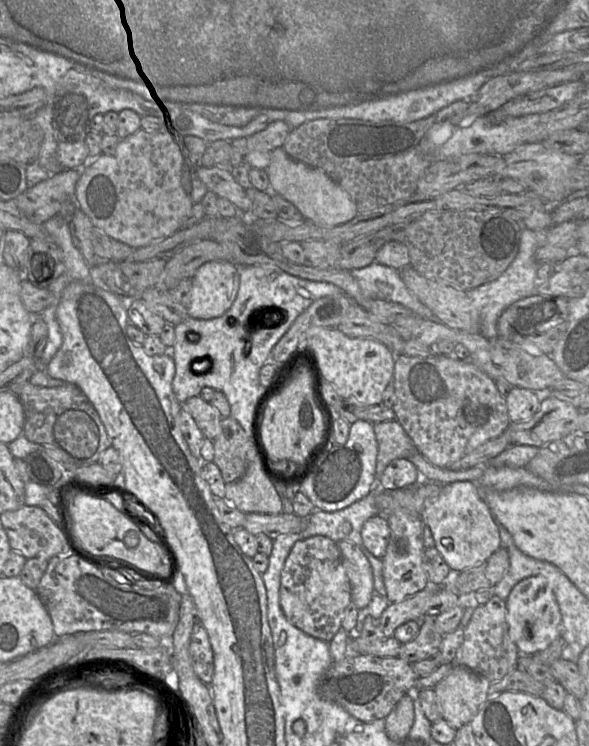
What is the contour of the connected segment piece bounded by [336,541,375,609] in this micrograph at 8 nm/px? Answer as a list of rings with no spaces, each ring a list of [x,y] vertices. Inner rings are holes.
[[[336,542],[342,555],[342,563],[351,584],[351,601],[358,609],[366,607],[374,592],[371,564],[360,547],[353,542]]]

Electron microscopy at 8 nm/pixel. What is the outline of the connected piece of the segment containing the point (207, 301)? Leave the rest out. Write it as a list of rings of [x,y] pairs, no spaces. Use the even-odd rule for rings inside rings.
[[[215,260],[201,265],[191,279],[188,316],[213,319],[223,315],[236,299],[240,267],[233,262]]]

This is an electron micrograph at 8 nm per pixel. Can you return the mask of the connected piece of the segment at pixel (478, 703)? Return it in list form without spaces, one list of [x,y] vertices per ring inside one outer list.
[[[453,665],[450,672],[433,688],[442,709],[443,719],[458,730],[469,724],[488,699],[491,682],[464,666]]]

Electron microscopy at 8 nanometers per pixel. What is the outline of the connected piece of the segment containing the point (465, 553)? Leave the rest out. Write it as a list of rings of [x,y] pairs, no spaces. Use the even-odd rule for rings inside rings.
[[[456,481],[443,485],[435,496],[426,501],[424,509],[421,512],[421,519],[430,528],[435,541],[435,548],[452,570],[452,576],[453,573],[459,573],[482,564],[501,547],[496,519],[482,499],[481,489],[475,482]]]

